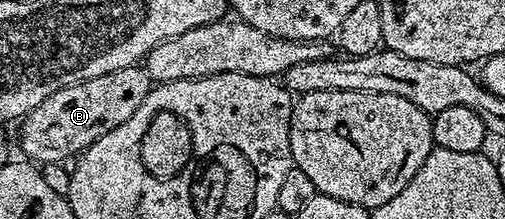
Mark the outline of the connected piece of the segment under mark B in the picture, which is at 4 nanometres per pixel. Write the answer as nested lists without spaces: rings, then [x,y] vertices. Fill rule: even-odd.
[[[141,66],[94,76],[66,85],[37,105],[21,120],[20,145],[29,160],[37,164],[61,164],[79,156],[96,139],[132,117],[152,88],[150,74]]]

